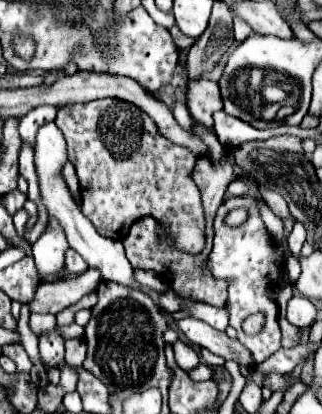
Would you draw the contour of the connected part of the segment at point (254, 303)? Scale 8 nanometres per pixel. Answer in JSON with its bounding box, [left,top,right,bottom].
[207,196,281,364]

